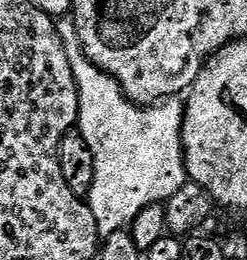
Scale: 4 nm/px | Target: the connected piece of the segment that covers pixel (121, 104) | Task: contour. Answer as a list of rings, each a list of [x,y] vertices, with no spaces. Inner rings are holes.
[[[64,17],[58,23],[60,36],[66,45],[66,57],[70,57],[70,69],[74,73],[74,81],[78,87],[78,105],[80,121],[78,129],[82,137],[86,137],[86,145],[90,145],[90,153],[94,159],[94,183],[86,197],[89,209],[94,213],[94,221],[98,225],[98,233],[105,237],[115,230],[127,228],[142,213],[144,207],[155,203],[165,204],[182,185],[189,182],[188,171],[184,167],[184,142],[180,139],[180,131],[184,128],[185,104],[173,97],[150,107],[137,107],[122,93],[122,89],[105,71],[99,71],[84,55],[80,38],[71,18]]]

